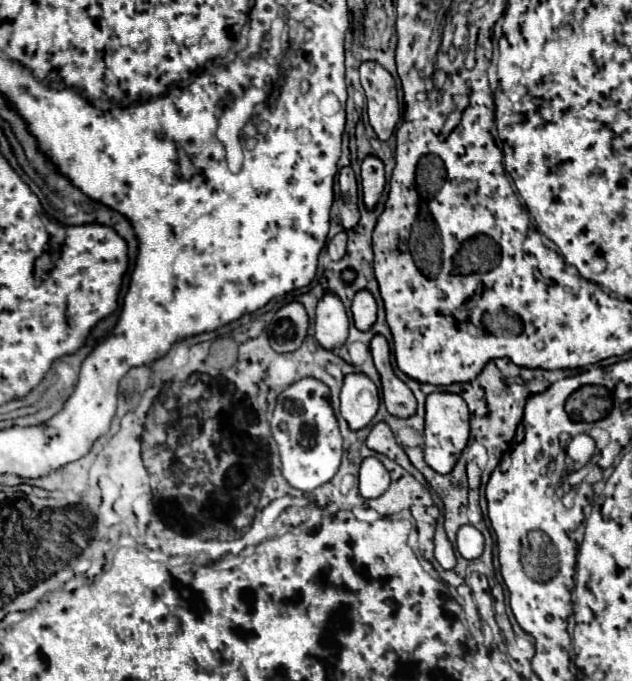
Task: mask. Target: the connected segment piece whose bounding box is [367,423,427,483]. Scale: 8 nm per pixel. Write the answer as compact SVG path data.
M377 423L377 425L373 425L373 429L371 429L369 437L367 437L367 447L373 449L373 451L377 451L377 453L383 453L383 455L387 455L389 459L393 459L395 463L399 463L399 465L401 465L405 471L409 471L419 483L427 483L425 477L423 477L423 475L413 467L413 463L409 461L409 457L405 455L403 447L395 441L393 431L389 429L387 423Z

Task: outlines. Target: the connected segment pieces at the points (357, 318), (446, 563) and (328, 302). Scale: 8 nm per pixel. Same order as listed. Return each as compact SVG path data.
M359 291L351 305L353 321L359 331L369 331L377 321L377 303L369 291Z
M443 517L437 519L437 531L435 531L435 559L443 565L443 569L455 567L455 553L453 547L443 531Z
M325 293L317 303L317 319L315 319L315 339L327 351L337 349L347 339L349 319L341 299L333 293Z

